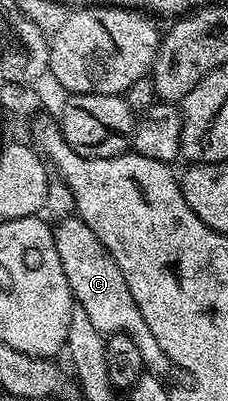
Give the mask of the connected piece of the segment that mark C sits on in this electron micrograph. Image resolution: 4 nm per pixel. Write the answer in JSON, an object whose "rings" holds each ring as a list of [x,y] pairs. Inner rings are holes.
{"rings":[[[66,216],[61,219],[59,226],[53,227],[56,240],[56,252],[60,252],[60,264],[64,264],[64,272],[68,276],[70,291],[74,293],[74,301],[88,312],[88,320],[96,324],[96,328],[103,335],[127,334],[136,340],[140,347],[140,356],[144,356],[147,371],[159,376],[166,376],[172,370],[172,363],[168,352],[160,348],[156,336],[152,336],[152,328],[148,328],[147,321],[132,300],[132,292],[128,292],[128,280],[124,280],[124,272],[116,264],[116,260],[100,244],[96,232],[84,224],[84,220],[77,216]]]}

